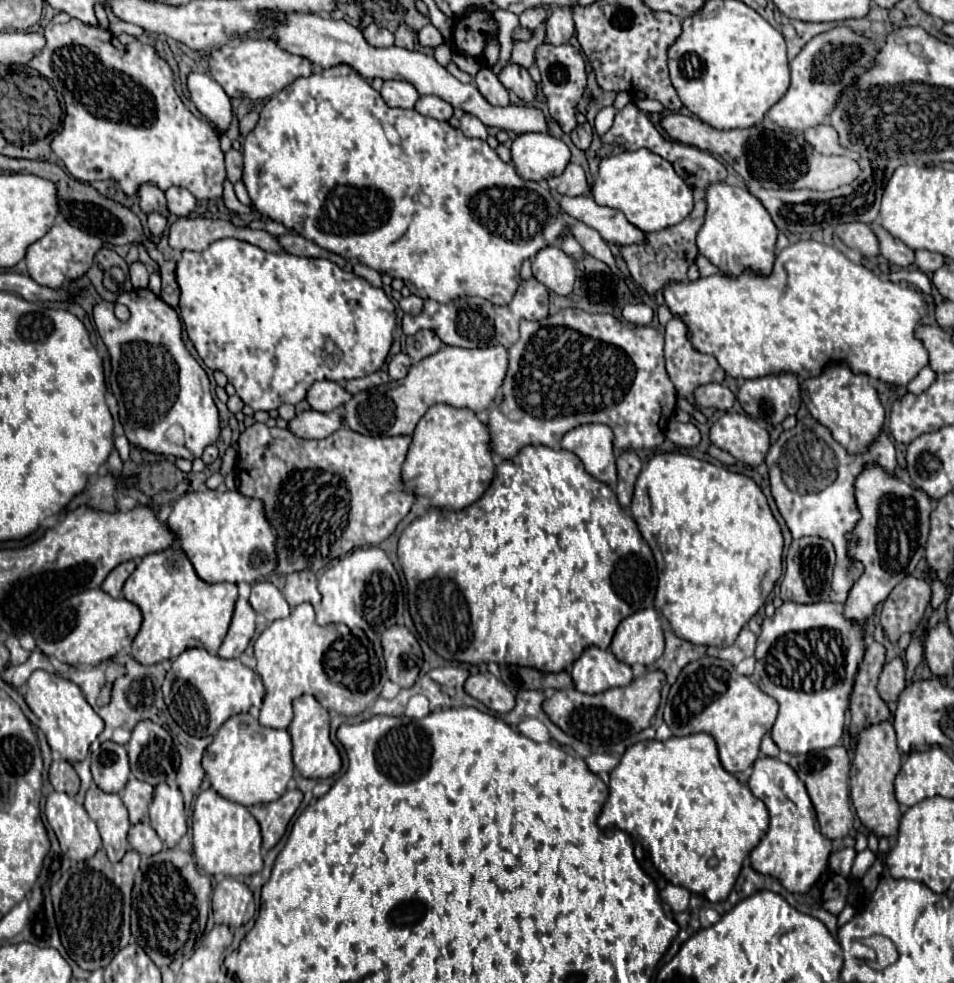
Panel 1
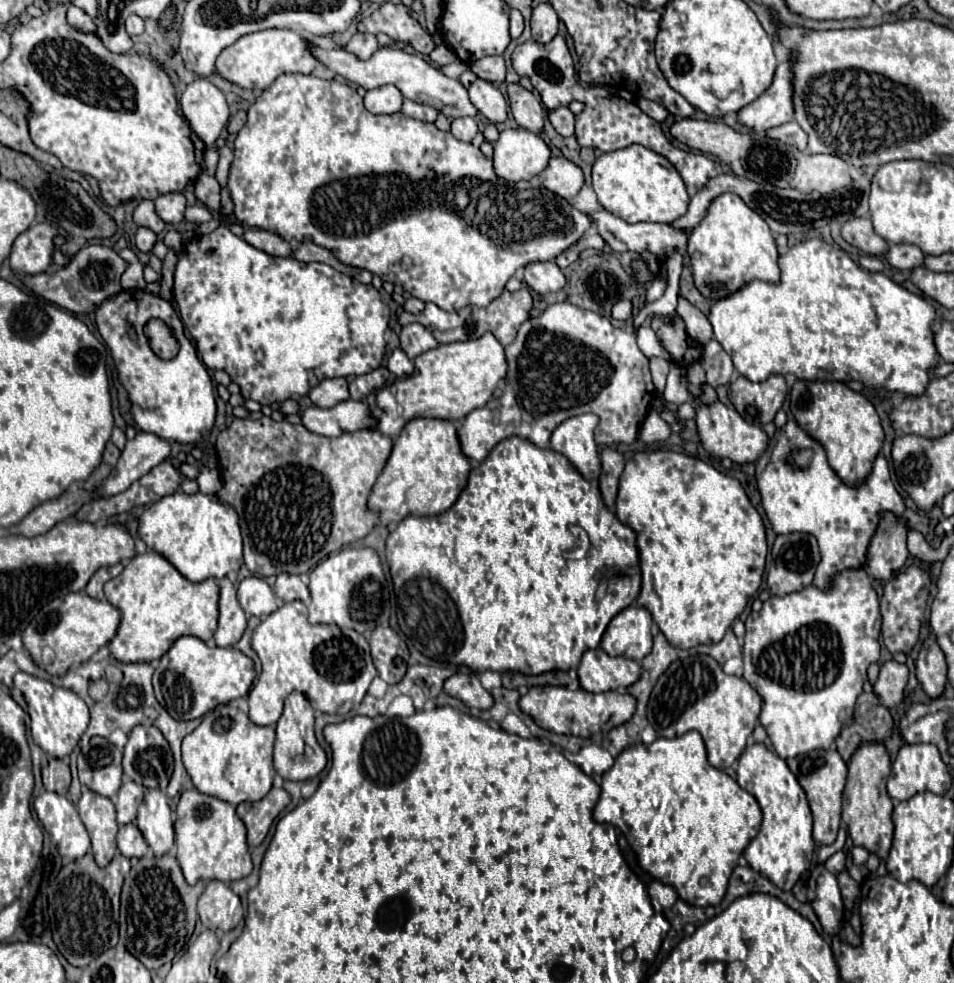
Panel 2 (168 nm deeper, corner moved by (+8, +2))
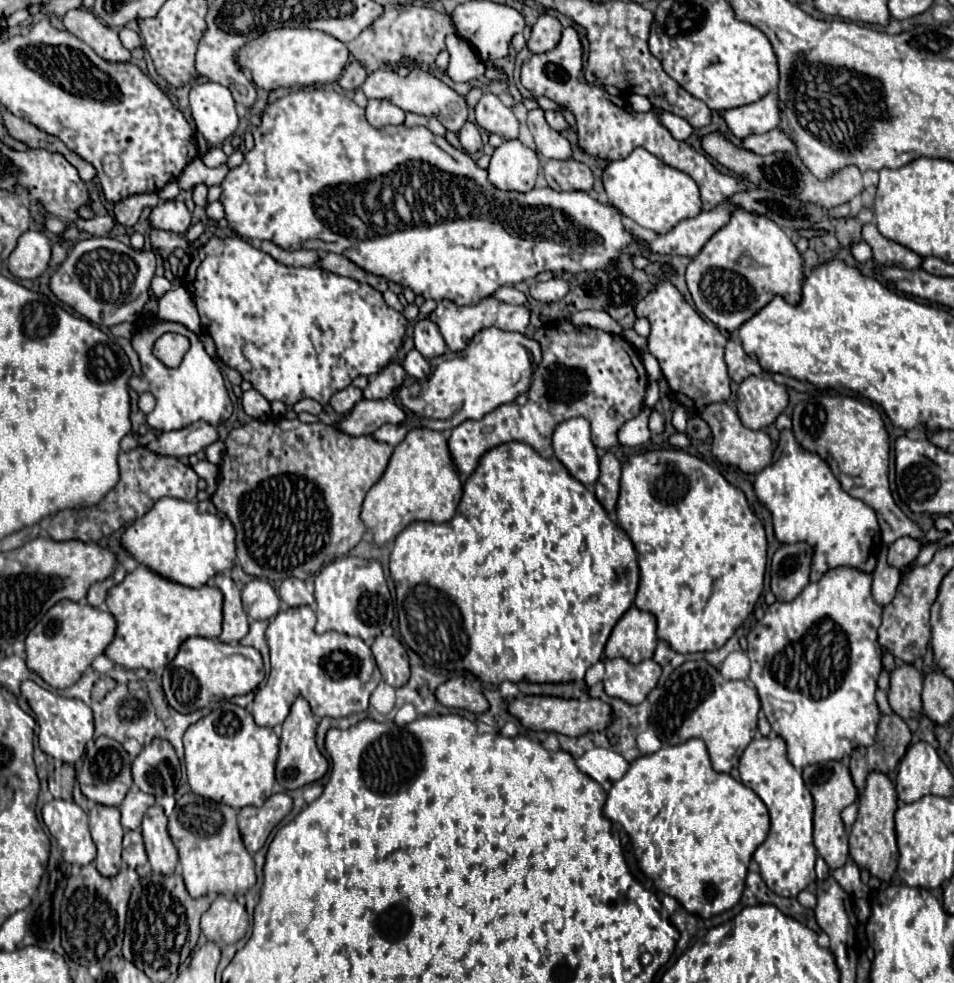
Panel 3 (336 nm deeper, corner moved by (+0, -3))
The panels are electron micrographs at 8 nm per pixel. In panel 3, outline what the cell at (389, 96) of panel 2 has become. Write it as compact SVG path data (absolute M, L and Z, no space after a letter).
M369 100L365 108L365 118L373 128L385 128L385 126L397 126L405 120L405 112L391 104L389 100Z

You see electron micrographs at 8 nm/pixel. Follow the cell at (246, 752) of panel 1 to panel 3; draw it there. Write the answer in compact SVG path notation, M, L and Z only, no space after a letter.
M219 702L207 716L199 718L195 724L191 724L185 734L183 734L183 744L185 744L185 770L187 770L187 780L191 784L191 790L197 796L227 804L235 810L243 806L261 806L269 796L271 788L275 782L275 762L277 762L277 752L279 752L279 738L271 728L261 728L255 724L253 716L233 704L233 702Z

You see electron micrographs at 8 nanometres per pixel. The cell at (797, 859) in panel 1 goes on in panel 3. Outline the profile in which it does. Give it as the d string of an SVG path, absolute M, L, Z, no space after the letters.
M781 736L755 738L739 758L741 782L751 788L767 806L770 817L769 836L755 850L753 858L761 868L761 878L767 888L779 896L795 898L801 890L815 884L815 858L813 846L813 798L805 788L801 774L793 768L785 752L785 740Z

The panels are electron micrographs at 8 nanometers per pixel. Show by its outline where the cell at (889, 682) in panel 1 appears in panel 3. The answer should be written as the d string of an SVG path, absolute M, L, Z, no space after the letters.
M903 664L891 672L889 704L901 718L917 718L921 714L921 674L911 666Z

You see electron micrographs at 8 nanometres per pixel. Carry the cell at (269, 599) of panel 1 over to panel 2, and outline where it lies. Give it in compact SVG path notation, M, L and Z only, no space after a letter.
M255 575L245 577L239 583L237 599L239 599L239 605L243 607L243 611L247 615L255 615L255 617L261 617L261 619L271 615L279 607L273 589L267 585L265 579L255 577Z

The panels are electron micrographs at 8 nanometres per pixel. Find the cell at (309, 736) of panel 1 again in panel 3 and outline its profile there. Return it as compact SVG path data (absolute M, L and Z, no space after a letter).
M299 696L293 702L289 716L283 722L283 732L281 732L281 742L279 742L279 758L277 758L277 766L275 766L275 780L285 790L295 790L305 784L311 784L311 782L319 780L329 768L325 756L317 750L315 728L317 728L317 722L309 708L309 702L303 696Z

